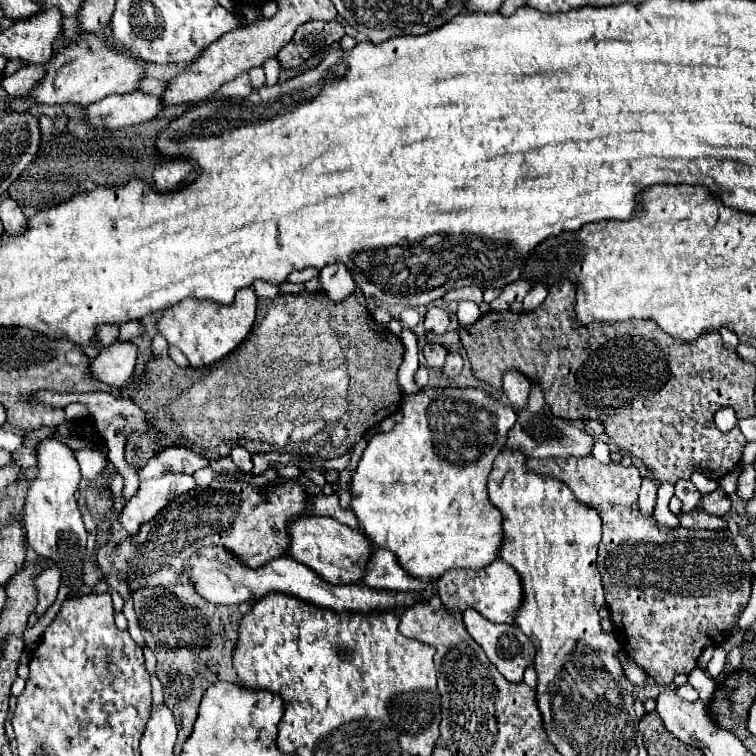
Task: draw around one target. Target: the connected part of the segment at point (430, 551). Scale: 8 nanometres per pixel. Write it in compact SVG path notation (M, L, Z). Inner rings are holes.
M437 387L437 389L425 389L419 395L405 397L405 401L401 405L401 413L405 413L405 415L395 425L393 431L389 431L389 433L377 433L369 441L367 449L363 451L363 457L359 459L357 471L353 473L353 481L351 481L351 511L357 515L359 527L365 531L365 535L371 539L373 545L391 549L397 555L401 567L407 573L411 573L413 577L417 577L417 579L437 581L437 577L441 577L451 567L481 569L481 567L491 565L499 557L499 547L503 545L505 533L503 533L503 527L501 527L501 521L503 521L501 511L497 507L493 507L491 501L489 501L489 497L487 497L487 459L495 459L495 455L505 447L507 433L515 425L517 413L513 411L513 407L509 407L503 401L491 397L481 387Z

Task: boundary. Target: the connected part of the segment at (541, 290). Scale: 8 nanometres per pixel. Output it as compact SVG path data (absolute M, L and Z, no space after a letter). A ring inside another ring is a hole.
M535 285L535 287L527 293L527 297L523 299L523 309L525 309L525 311L531 311L531 309L539 307L545 297L547 297L547 287L545 287L545 285Z

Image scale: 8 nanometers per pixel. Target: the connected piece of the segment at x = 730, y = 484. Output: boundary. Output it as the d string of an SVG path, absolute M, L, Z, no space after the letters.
M737 465L733 471L729 471L721 481L719 481L719 487L725 491L725 493L735 493L737 491L737 483L739 483L739 475L741 475L741 465Z

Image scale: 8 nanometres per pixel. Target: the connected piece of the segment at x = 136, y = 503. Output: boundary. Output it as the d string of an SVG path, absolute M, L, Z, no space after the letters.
M167 471L163 477L141 481L137 493L125 505L123 513L119 515L119 523L131 533L137 535L143 523L153 521L153 517L177 495L195 489L195 479L185 473Z

